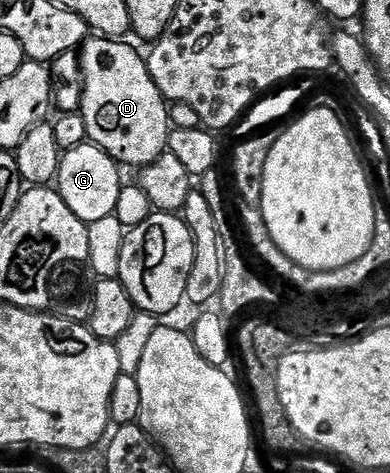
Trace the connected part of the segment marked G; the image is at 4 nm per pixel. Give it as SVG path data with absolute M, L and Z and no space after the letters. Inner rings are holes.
M86 140L62 151L59 160L57 189L61 200L69 204L73 216L88 224L97 220L105 220L105 216L115 213L117 196L121 196L121 188L125 185L124 171L120 163L107 150L103 150L96 142Z

